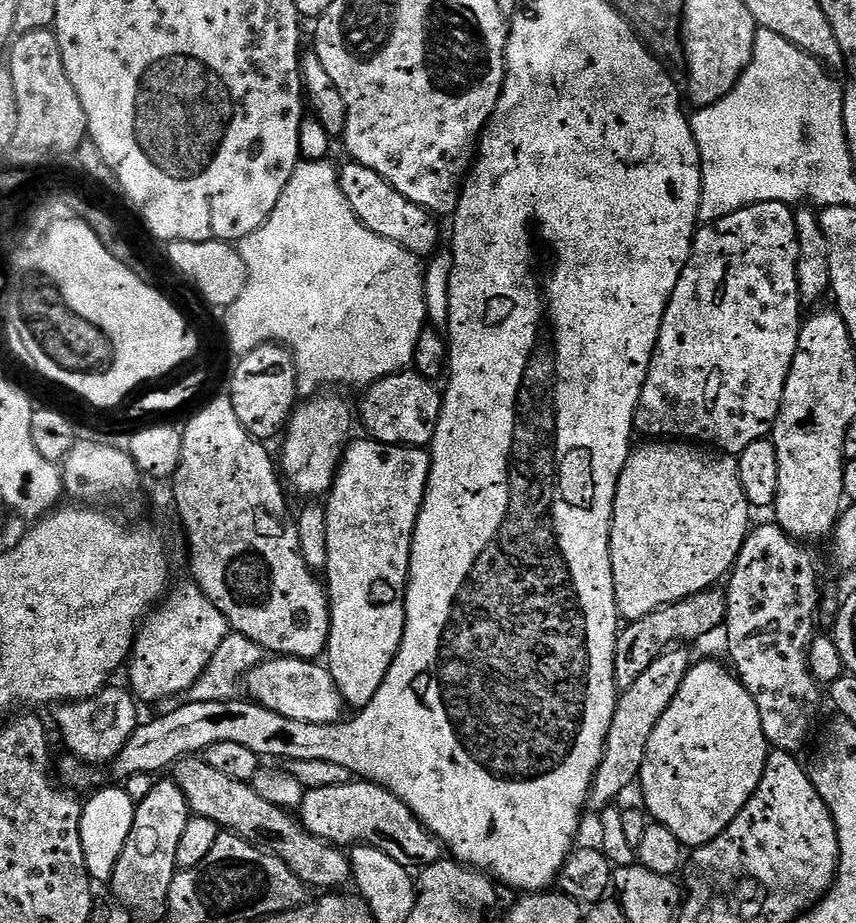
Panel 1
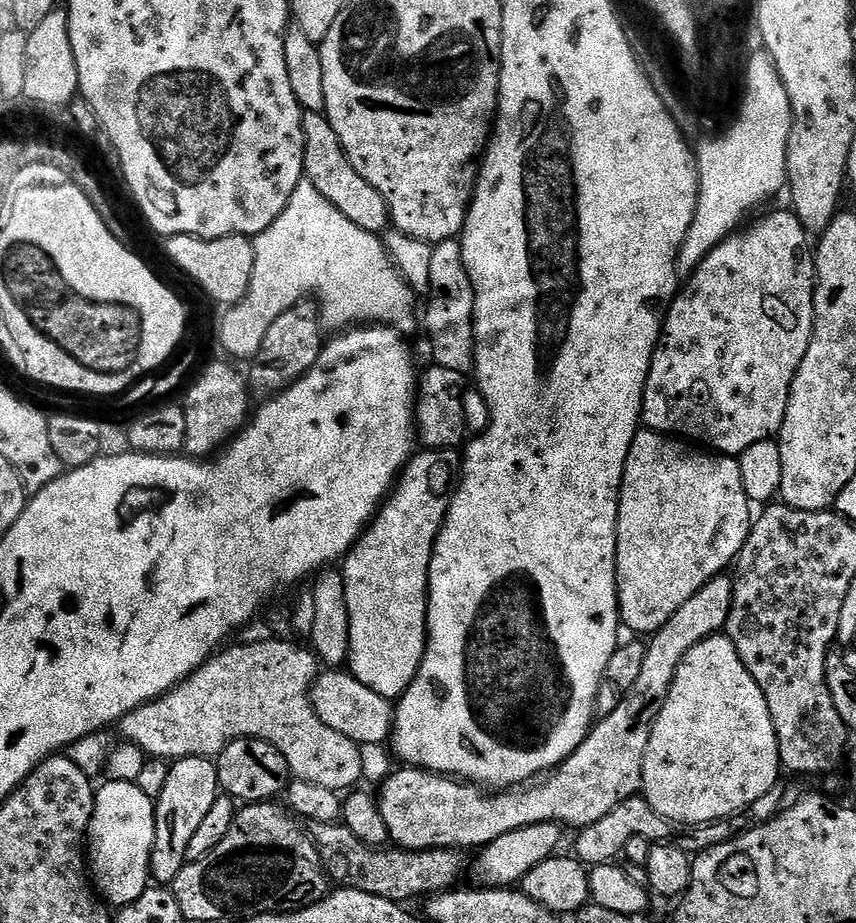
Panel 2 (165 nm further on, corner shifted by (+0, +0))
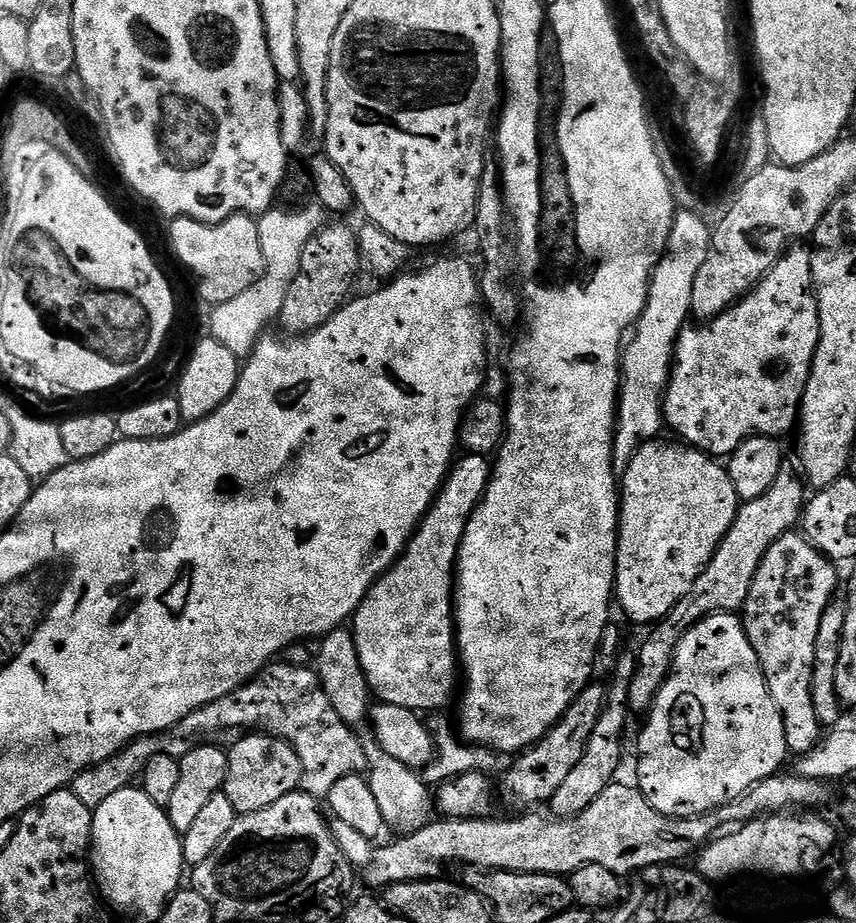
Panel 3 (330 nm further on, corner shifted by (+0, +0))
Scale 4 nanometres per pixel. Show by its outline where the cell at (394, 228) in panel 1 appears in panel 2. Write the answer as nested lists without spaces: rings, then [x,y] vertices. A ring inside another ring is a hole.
[[[307,112],[303,120],[303,164],[305,177],[314,185],[315,189],[334,207],[350,218],[355,225],[360,226],[367,232],[383,233],[389,227],[390,217],[388,207],[366,181],[352,166],[341,149],[338,136],[330,126],[328,117],[323,113]]]

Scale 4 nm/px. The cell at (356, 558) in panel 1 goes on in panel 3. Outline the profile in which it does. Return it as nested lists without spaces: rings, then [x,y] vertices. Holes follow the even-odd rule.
[[[469,454],[461,455],[453,463],[440,493],[436,495],[430,510],[409,538],[407,548],[376,581],[350,621],[350,631],[357,644],[361,668],[377,701],[425,714],[428,711],[431,713],[433,710],[444,710],[452,700],[452,691],[455,688],[457,691],[458,645],[454,619],[456,559],[460,553],[462,538],[466,534],[466,526],[486,494],[486,486],[492,477],[492,465],[493,461],[487,455]]]

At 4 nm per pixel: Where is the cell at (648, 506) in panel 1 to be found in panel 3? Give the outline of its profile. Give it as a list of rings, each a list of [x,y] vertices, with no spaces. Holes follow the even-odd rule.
[[[665,438],[647,440],[630,458],[622,472],[620,527],[616,537],[616,587],[614,600],[636,624],[655,625],[698,582],[702,570],[714,558],[722,538],[730,530],[741,506],[727,467],[698,448],[683,442],[671,444]]]

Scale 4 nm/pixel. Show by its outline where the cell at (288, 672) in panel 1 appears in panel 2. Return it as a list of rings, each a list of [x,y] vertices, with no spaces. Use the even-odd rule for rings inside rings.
[[[347,670],[321,671],[312,686],[312,705],[318,718],[322,718],[322,722],[326,722],[330,730],[346,734],[346,738],[356,744],[384,744],[391,737],[393,701],[382,698],[382,694],[374,694],[370,686],[362,686],[362,682],[355,680]]]

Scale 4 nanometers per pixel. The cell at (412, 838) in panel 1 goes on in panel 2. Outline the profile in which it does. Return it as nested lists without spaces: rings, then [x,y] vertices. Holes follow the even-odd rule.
[[[721,574],[706,582],[690,602],[686,602],[679,610],[674,610],[674,618],[666,622],[657,632],[651,633],[644,649],[642,658],[642,671],[634,686],[618,702],[614,714],[597,719],[592,725],[588,737],[570,754],[570,758],[563,760],[556,768],[547,773],[543,778],[529,783],[527,786],[517,786],[507,790],[496,790],[489,794],[477,785],[461,782],[459,779],[446,776],[438,772],[427,772],[425,768],[400,766],[392,775],[379,785],[378,803],[382,822],[386,822],[389,841],[395,847],[405,848],[411,852],[425,852],[435,848],[454,848],[457,850],[479,850],[487,848],[494,838],[502,838],[502,834],[510,834],[514,830],[522,830],[522,826],[535,824],[559,824],[583,830],[594,826],[601,818],[606,818],[622,802],[641,791],[644,782],[644,759],[646,746],[650,742],[650,734],[658,714],[668,697],[670,686],[674,682],[674,674],[678,674],[678,666],[698,642],[706,638],[723,633],[728,627],[730,606],[734,602],[733,577]]]

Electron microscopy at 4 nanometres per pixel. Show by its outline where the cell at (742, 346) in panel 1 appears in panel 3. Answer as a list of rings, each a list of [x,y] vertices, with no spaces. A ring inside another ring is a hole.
[[[800,242],[793,243],[788,251],[781,256],[776,267],[765,274],[757,282],[752,291],[747,292],[737,304],[727,308],[723,314],[707,322],[689,323],[680,332],[676,340],[676,353],[672,355],[672,374],[668,377],[668,388],[664,392],[664,423],[677,432],[683,443],[708,453],[713,458],[728,458],[736,451],[736,447],[749,436],[783,437],[783,432],[788,432],[797,427],[800,415],[800,403],[806,394],[806,382],[810,382],[810,370],[814,362],[814,354],[820,337],[820,315],[816,301],[816,289],[812,283],[812,252],[804,249]]]

